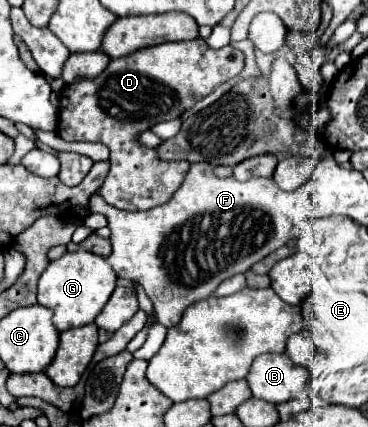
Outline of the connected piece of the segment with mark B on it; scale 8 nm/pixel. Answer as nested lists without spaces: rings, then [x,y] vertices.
[[[265,353],[257,357],[247,375],[253,397],[273,405],[297,399],[309,381],[309,371],[293,365],[285,353]]]

